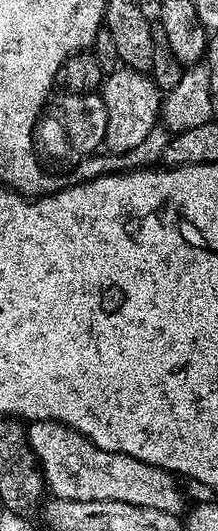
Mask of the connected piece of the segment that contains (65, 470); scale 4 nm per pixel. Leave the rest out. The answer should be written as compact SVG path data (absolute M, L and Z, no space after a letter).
M61 422L29 423L28 441L35 458L38 459L49 493L55 498L81 502L108 500L156 508L169 514L183 513L179 479L169 470L144 464L127 454L109 454Z

